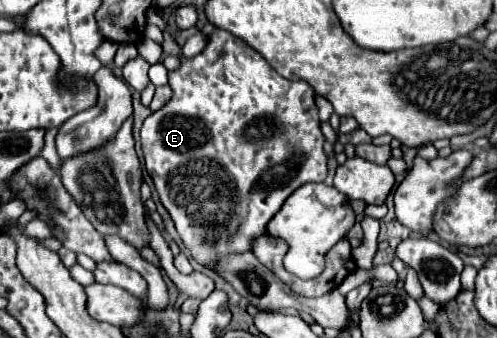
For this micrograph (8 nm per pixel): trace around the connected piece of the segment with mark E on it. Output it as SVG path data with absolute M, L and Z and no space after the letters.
M213 30L211 36L207 38L207 46L197 56L185 58L181 54L179 60L181 60L181 66L177 70L169 72L169 86L173 90L173 96L161 110L157 110L157 112L153 112L145 118L143 128L141 128L141 148L143 148L147 172L153 178L153 184L159 192L161 204L171 214L171 218L175 222L175 228L177 228L183 244L191 252L191 256L199 264L205 266L205 264L211 264L215 258L219 258L219 254L249 252L249 242L253 238L257 238L257 234L265 234L265 226L267 226L269 218L273 218L273 214L277 214L277 210L283 206L285 198L291 192L295 192L301 184L323 182L325 180L325 176L327 176L327 156L323 152L325 136L321 132L321 122L317 118L313 88L307 82L287 80L281 74L277 74L261 58L261 54L257 54L251 46L245 46L245 42L241 42L239 38L233 38L233 34L229 34L225 30Z

